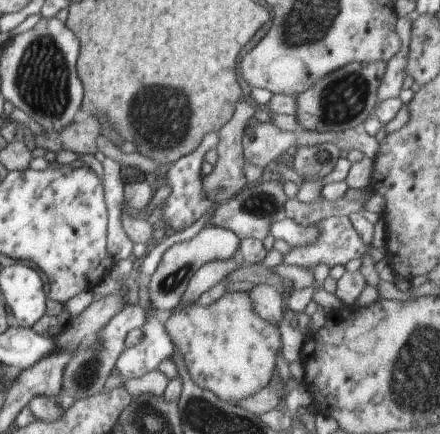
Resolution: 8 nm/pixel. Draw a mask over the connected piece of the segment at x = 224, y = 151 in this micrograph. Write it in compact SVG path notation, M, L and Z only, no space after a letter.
M240 98L235 104L232 118L218 131L219 143L217 144L217 164L213 171L203 178L203 189L207 197L214 204L221 204L224 200L228 200L236 196L246 186L246 176L243 172L244 162L246 158L243 150L246 148L243 140L247 120L254 117L254 113L258 107L254 106L254 101Z

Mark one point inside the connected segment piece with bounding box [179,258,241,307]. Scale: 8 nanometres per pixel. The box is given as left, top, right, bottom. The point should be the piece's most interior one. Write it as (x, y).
(212, 273)

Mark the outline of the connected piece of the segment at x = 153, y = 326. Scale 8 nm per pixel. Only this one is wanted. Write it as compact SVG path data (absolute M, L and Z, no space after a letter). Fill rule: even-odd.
M152 306L145 313L146 321L141 327L143 335L140 342L124 349L115 366L125 379L140 378L151 370L158 369L160 362L171 358L175 351L165 324L156 316L156 308Z

